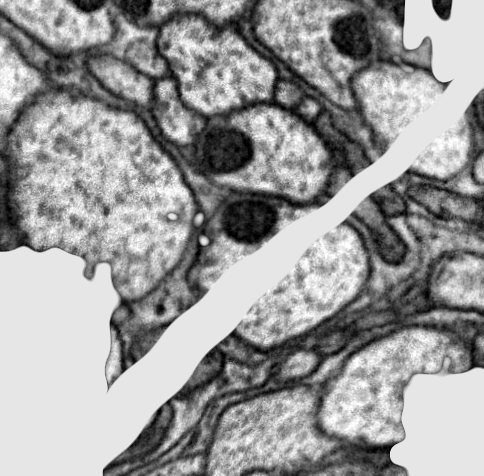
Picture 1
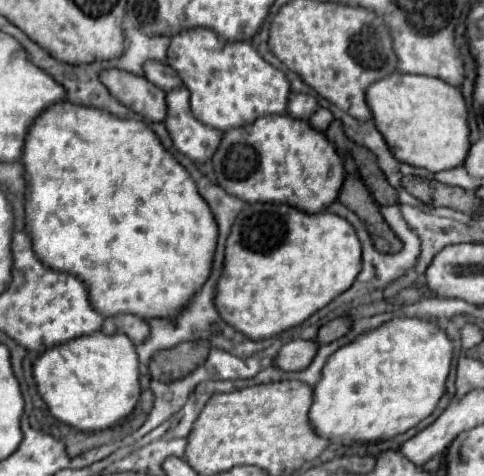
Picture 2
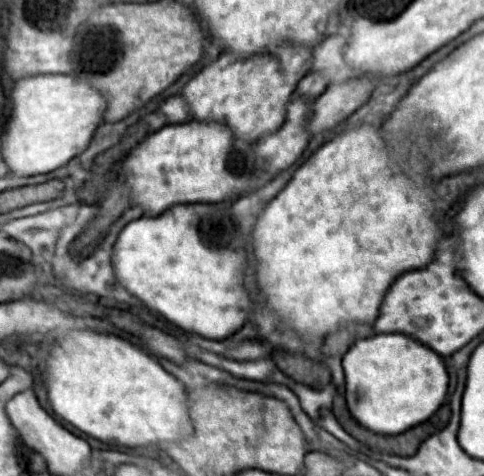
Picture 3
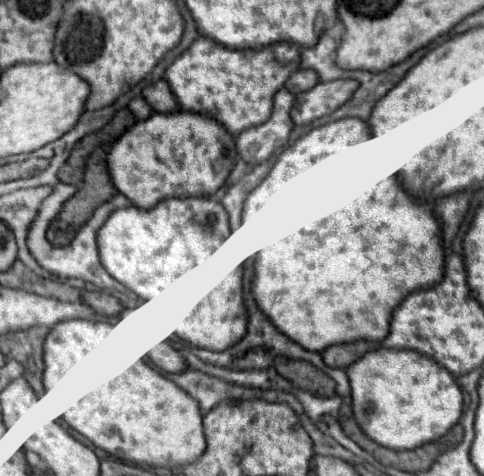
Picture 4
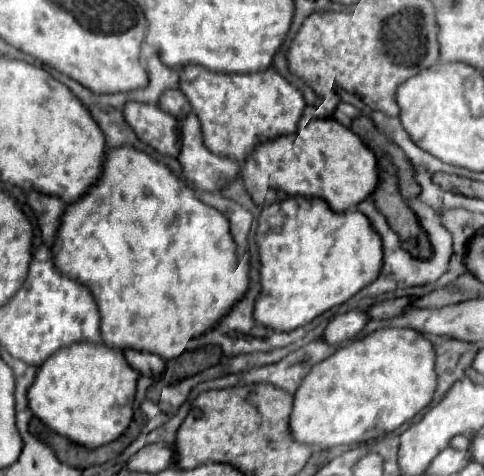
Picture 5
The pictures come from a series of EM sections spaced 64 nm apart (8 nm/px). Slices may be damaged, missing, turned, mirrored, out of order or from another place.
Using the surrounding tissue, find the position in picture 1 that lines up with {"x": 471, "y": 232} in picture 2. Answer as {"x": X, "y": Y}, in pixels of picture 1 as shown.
{"x": 481, "y": 242}

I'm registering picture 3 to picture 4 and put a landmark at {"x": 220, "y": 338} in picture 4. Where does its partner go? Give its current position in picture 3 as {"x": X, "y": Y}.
{"x": 212, "y": 327}

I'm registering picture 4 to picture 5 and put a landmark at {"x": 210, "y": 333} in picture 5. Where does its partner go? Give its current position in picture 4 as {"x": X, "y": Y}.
{"x": 281, "y": 347}

